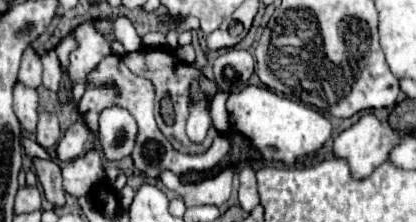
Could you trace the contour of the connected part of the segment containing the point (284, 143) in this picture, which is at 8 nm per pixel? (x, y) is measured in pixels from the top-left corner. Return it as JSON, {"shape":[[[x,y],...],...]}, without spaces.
{"shape":[[[247,86],[239,94],[231,94],[227,100],[229,122],[235,130],[245,134],[267,160],[279,160],[293,164],[297,156],[319,150],[331,136],[331,122],[319,110],[305,106],[303,102],[289,100],[269,88]]]}

